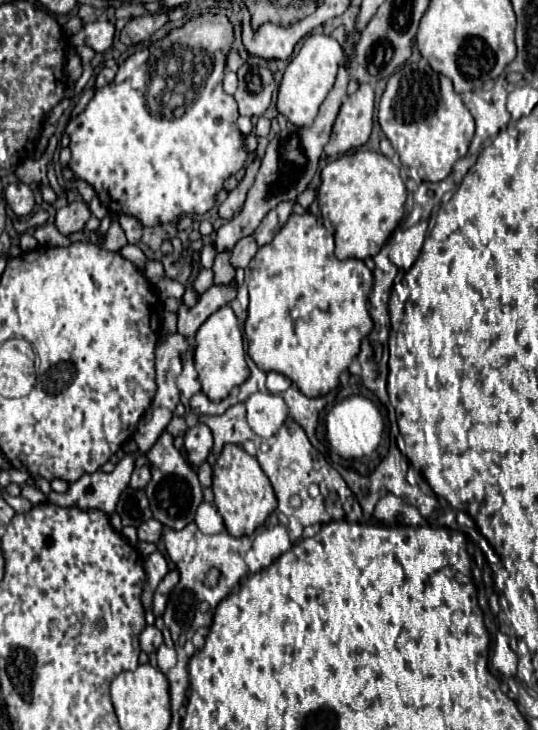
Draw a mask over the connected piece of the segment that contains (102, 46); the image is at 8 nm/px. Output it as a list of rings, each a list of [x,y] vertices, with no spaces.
[[[93,21],[93,23],[87,23],[78,33],[70,37],[70,46],[89,45],[97,53],[103,53],[105,49],[111,47],[113,37],[115,37],[113,23],[109,23],[109,21]]]

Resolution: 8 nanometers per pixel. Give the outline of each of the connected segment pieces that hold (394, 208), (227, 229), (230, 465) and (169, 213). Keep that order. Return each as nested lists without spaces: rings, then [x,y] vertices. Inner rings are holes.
[[[359,149],[345,153],[323,167],[317,201],[323,224],[335,235],[335,257],[367,259],[379,253],[403,219],[407,189],[399,175],[399,167],[383,153]]]
[[[345,65],[339,67],[339,75],[337,75],[337,81],[335,81],[335,87],[331,89],[331,93],[327,95],[327,99],[323,101],[321,109],[319,109],[319,115],[315,117],[313,125],[311,127],[295,127],[291,123],[287,123],[287,127],[277,133],[275,139],[269,141],[267,145],[267,151],[263,155],[263,163],[261,163],[261,169],[255,177],[255,183],[253,187],[249,189],[247,193],[247,199],[243,203],[243,209],[229,221],[225,221],[223,227],[219,227],[217,231],[217,237],[215,237],[215,245],[217,245],[217,251],[225,251],[225,249],[233,249],[235,243],[243,237],[243,235],[251,235],[257,225],[261,223],[261,219],[267,215],[267,211],[275,209],[277,203],[281,201],[287,201],[287,199],[297,199],[297,195],[301,191],[305,191],[305,187],[309,185],[311,177],[315,175],[317,171],[317,165],[319,165],[319,157],[323,153],[323,147],[331,135],[331,127],[335,123],[335,117],[339,113],[339,107],[341,107],[341,101],[345,97],[345,89],[347,89],[347,83],[349,83],[349,71],[345,69]]]
[[[239,445],[223,447],[213,467],[213,493],[215,493],[213,503],[225,521],[225,529],[233,537],[251,535],[277,509],[277,499],[267,475],[263,473],[257,459],[245,453]]]
[[[199,15],[199,17],[191,17],[183,27],[169,31],[163,39],[159,39],[157,43],[151,43],[147,47],[147,51],[137,51],[135,55],[131,55],[123,63],[119,64],[116,76],[109,85],[105,85],[103,89],[95,91],[93,99],[89,101],[89,105],[85,107],[85,111],[81,115],[77,115],[75,119],[71,119],[67,123],[67,133],[69,133],[69,149],[71,149],[71,171],[75,173],[75,177],[87,181],[99,201],[113,213],[125,213],[125,215],[133,215],[141,221],[143,227],[153,227],[153,225],[161,225],[161,223],[169,223],[175,221],[177,217],[181,217],[183,213],[207,213],[215,201],[217,201],[217,193],[223,187],[223,181],[237,173],[239,169],[243,169],[245,159],[247,159],[247,149],[243,143],[243,133],[237,127],[237,103],[233,97],[229,97],[223,89],[221,89],[221,81],[223,81],[223,71],[225,71],[225,63],[227,63],[227,53],[231,49],[233,43],[233,25],[225,15]]]

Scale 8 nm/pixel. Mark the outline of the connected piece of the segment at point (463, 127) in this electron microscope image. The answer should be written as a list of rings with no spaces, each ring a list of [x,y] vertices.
[[[419,59],[413,65],[405,65],[387,81],[385,93],[379,101],[379,125],[391,141],[393,149],[399,153],[405,177],[415,180],[418,184],[443,181],[451,173],[455,161],[467,153],[467,147],[475,133],[475,121],[469,109],[463,105],[461,97],[453,91],[453,83],[445,75],[435,73],[425,59]]]

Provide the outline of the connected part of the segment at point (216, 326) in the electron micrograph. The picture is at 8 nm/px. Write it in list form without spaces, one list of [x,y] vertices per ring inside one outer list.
[[[229,305],[215,311],[199,327],[193,341],[193,359],[195,359],[195,369],[199,373],[203,393],[215,403],[225,399],[233,387],[239,387],[249,377],[249,367],[245,363],[245,349],[243,349],[243,333]]]

